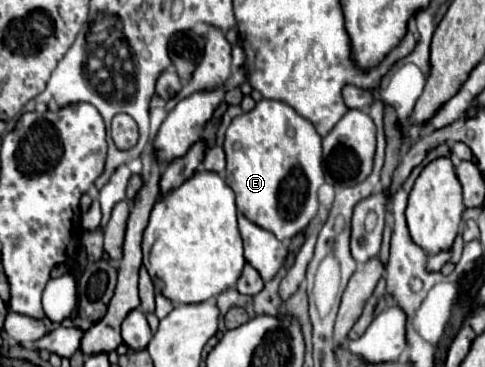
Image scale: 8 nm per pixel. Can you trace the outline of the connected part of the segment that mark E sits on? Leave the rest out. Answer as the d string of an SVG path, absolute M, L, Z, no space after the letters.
M261 99L253 111L235 117L225 135L227 153L227 185L235 191L237 209L255 225L271 231L279 241L289 241L317 215L317 191L325 183L321 167L321 137L315 127L303 119L293 107L275 99Z

